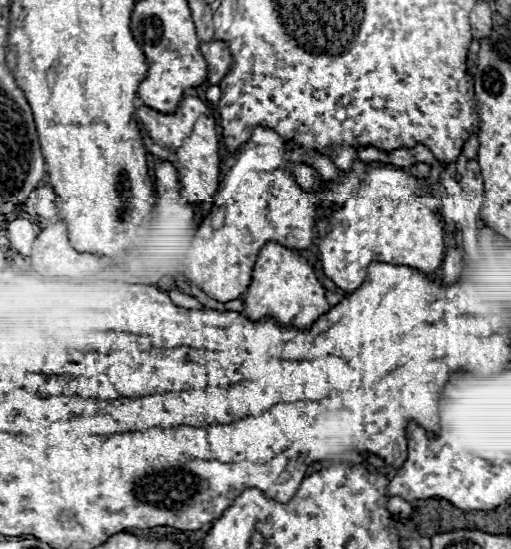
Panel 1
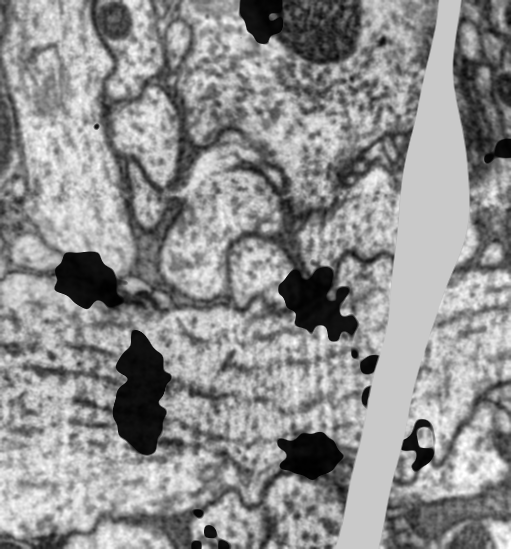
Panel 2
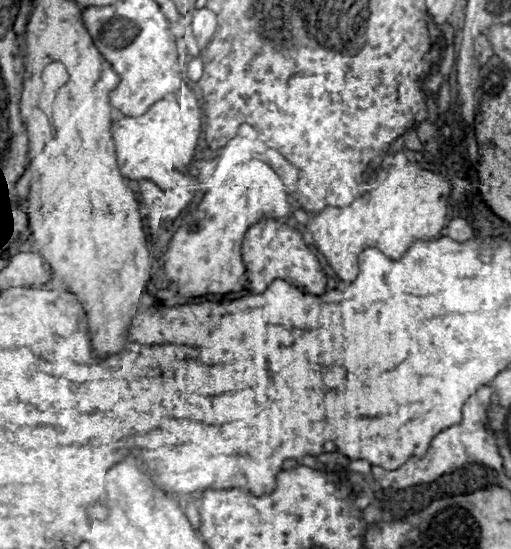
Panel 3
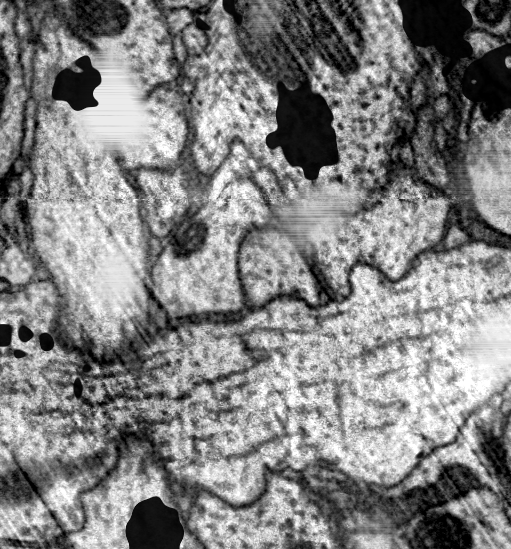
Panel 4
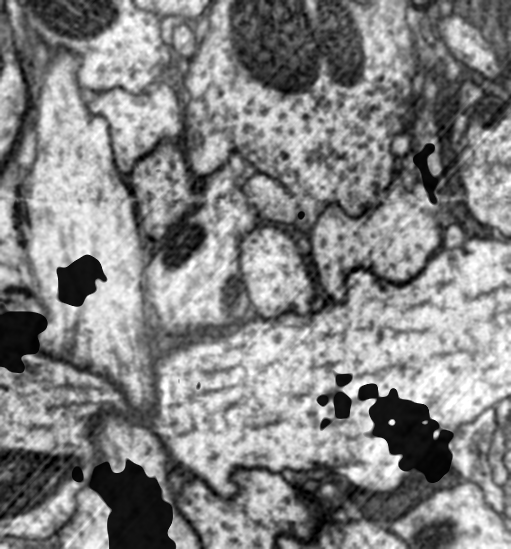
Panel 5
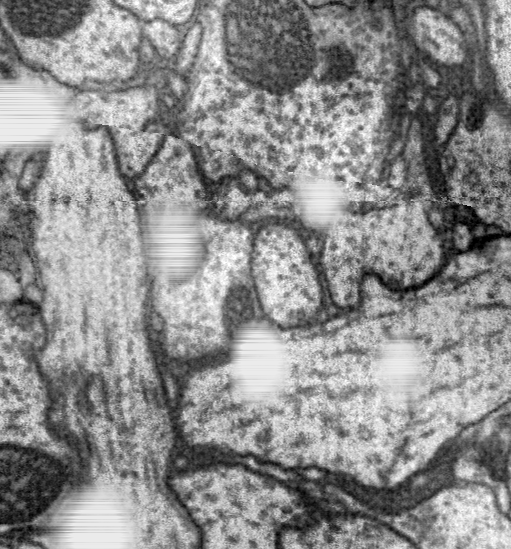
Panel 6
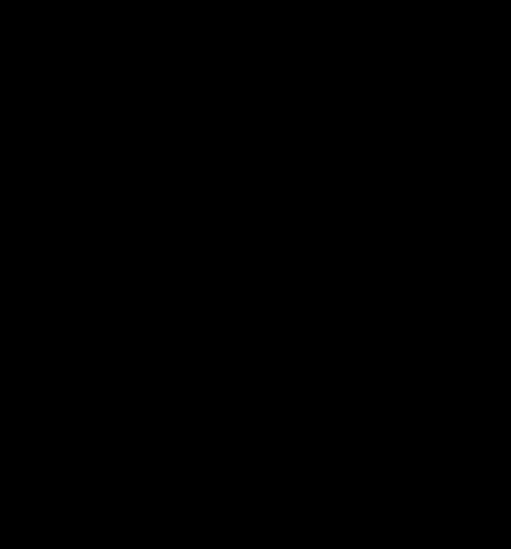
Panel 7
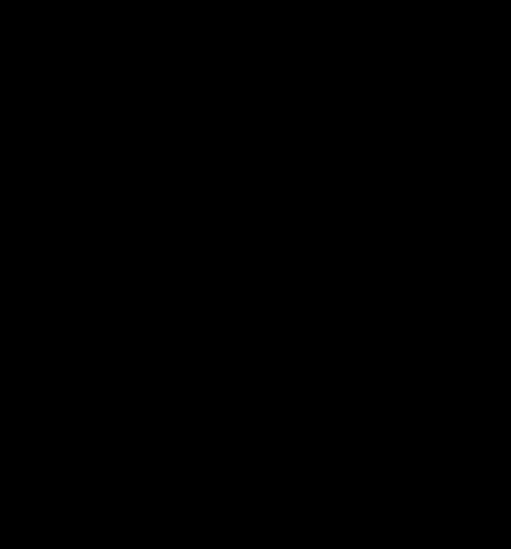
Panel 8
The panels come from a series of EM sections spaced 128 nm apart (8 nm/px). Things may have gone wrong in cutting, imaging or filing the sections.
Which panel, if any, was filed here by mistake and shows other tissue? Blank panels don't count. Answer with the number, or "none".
none

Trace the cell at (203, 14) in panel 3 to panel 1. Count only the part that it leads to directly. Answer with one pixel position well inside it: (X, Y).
(219, 57)

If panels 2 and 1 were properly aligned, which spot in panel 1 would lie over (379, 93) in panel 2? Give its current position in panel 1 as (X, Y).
(391, 95)

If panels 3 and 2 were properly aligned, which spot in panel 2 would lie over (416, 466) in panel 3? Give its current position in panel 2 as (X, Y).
(428, 482)

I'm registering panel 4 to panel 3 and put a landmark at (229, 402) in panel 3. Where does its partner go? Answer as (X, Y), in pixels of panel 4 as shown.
(227, 415)

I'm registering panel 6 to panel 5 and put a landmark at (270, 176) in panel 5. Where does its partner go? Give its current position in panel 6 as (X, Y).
(280, 178)

